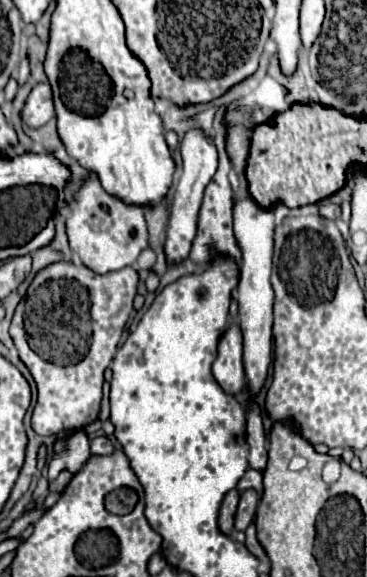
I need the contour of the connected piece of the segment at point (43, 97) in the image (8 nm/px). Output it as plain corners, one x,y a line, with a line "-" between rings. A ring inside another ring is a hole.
36,84
24,104
22,110
22,118
28,126
32,128
40,128
44,126
50,118
54,116
54,102
52,102
52,94
50,94
50,84

